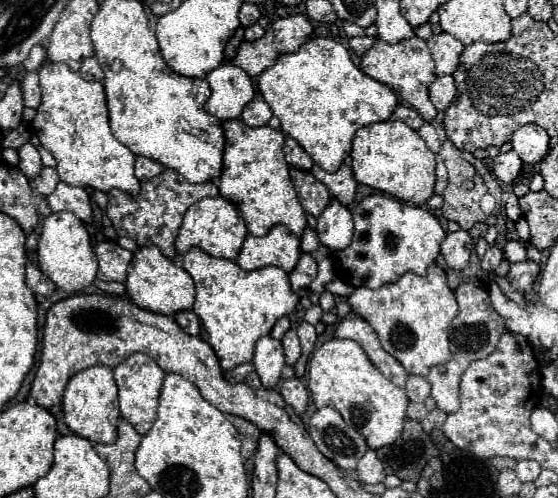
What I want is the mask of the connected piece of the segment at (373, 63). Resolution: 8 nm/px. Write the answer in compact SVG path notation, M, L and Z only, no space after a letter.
M377 37L375 45L369 51L365 51L365 55L361 57L361 69L369 77L373 77L373 79L389 85L393 91L397 91L409 105L413 105L421 113L421 117L425 121L431 121L437 115L437 109L429 101L429 91L427 91L427 87L435 81L433 59L431 59L431 53L423 39L409 37L395 45L389 45Z

